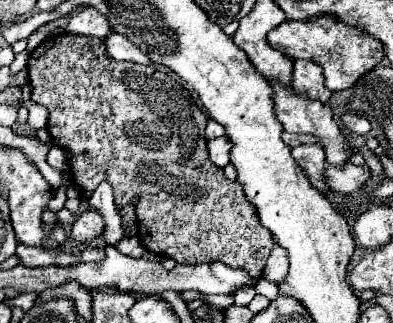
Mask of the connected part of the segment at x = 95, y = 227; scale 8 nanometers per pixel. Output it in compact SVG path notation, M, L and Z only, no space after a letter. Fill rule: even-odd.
M86 208L86 212L82 212L78 216L78 220L74 222L70 236L76 244L84 244L88 240L98 238L102 234L102 230L104 230L104 220L102 220L100 212L96 212L94 208Z

